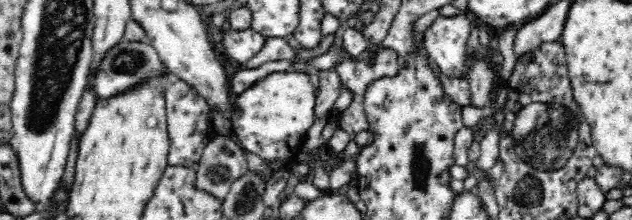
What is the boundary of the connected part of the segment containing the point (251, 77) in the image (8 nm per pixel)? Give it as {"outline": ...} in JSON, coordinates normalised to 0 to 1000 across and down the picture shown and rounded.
{"outline":[[[449,268],[445,277],[424,277],[411,305],[405,305],[405,314],[378,309],[369,295],[366,309],[367,418],[377,432],[389,405],[396,405],[405,368],[411,368],[416,350],[451,318],[472,318],[472,295],[465,277]]]}

